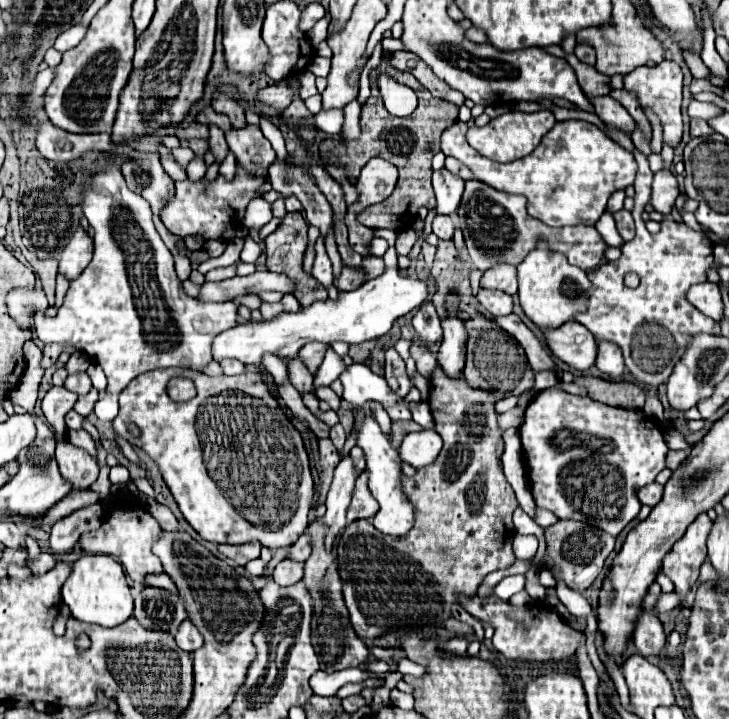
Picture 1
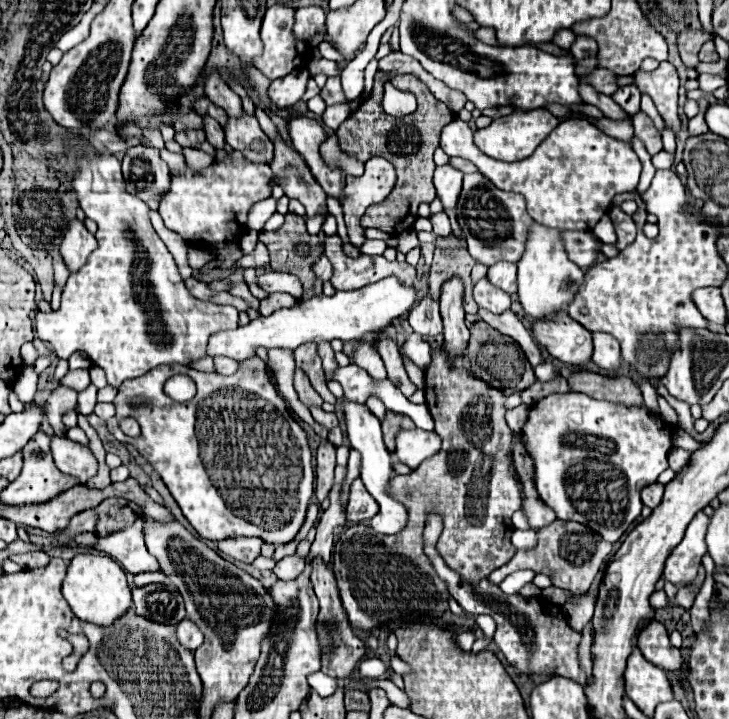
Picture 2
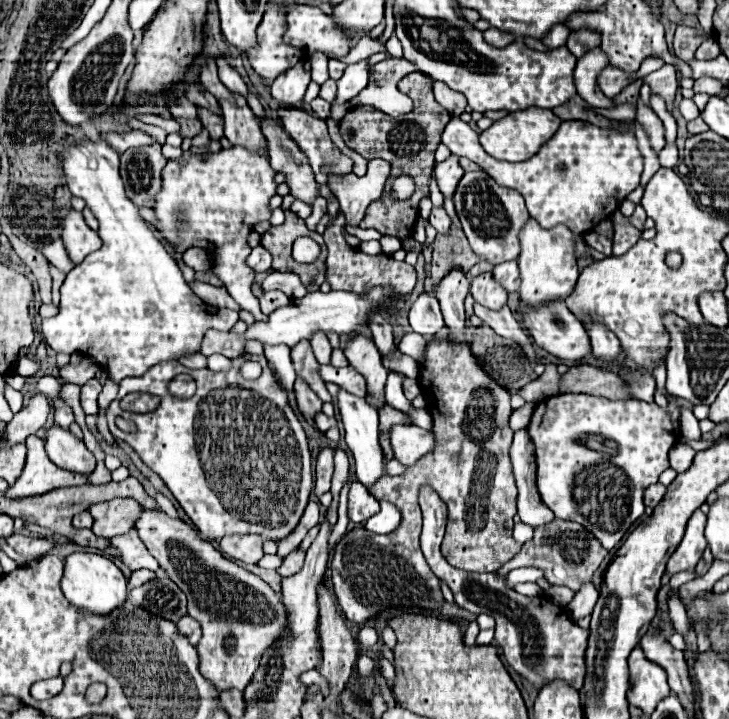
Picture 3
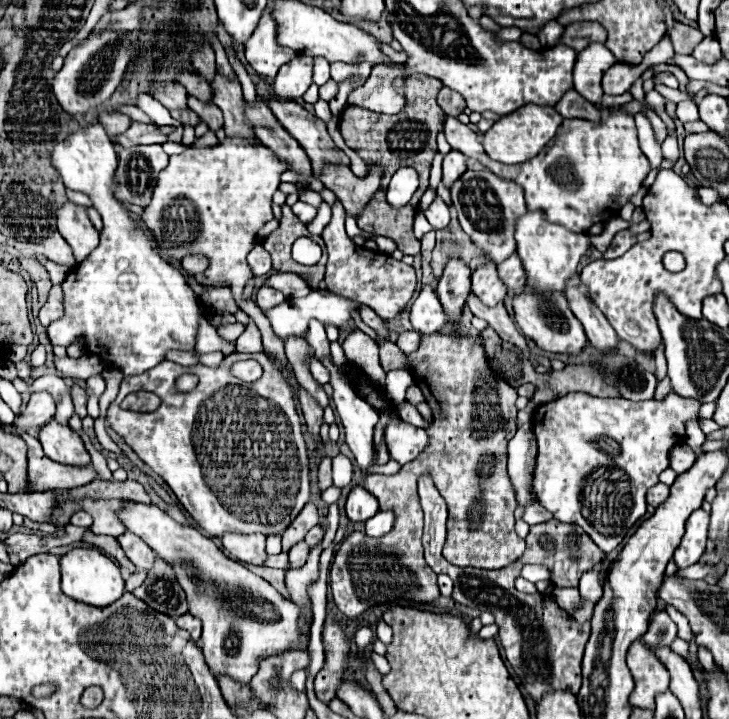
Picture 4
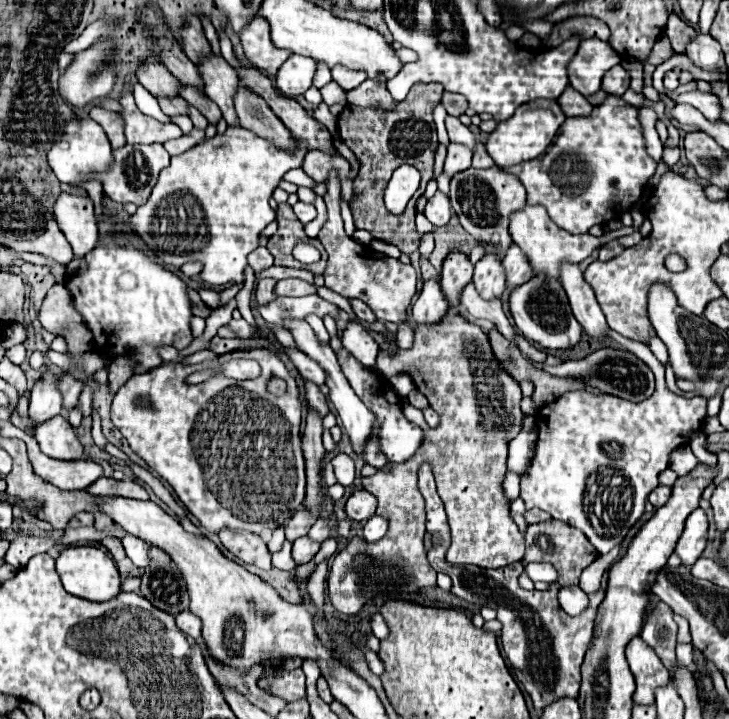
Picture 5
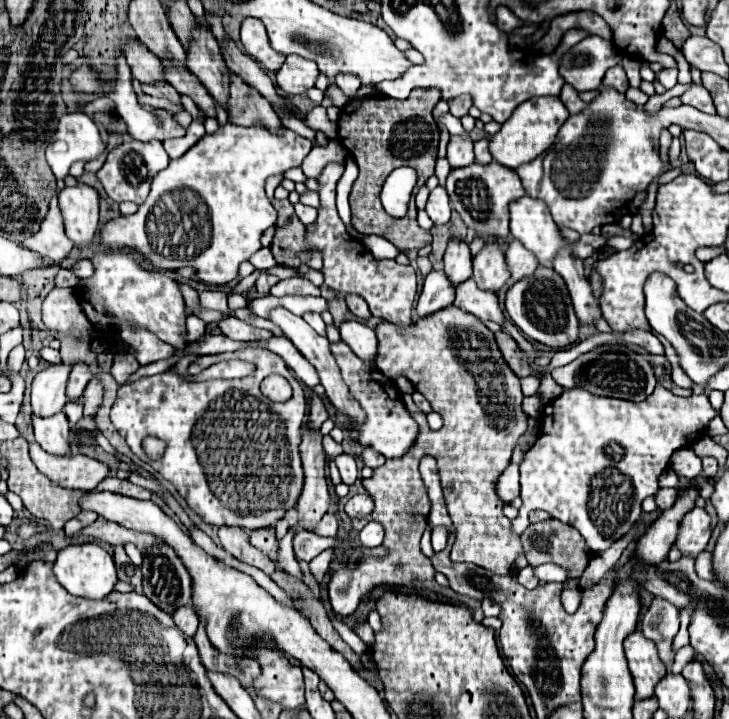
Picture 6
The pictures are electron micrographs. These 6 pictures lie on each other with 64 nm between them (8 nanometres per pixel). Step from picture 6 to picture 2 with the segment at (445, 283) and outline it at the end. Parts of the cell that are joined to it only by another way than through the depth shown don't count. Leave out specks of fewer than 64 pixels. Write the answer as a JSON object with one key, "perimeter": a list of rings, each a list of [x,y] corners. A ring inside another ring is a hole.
{"perimeter":[[[430,296],[422,298],[420,302],[416,302],[416,306],[412,306],[408,322],[414,328],[414,332],[420,336],[442,334],[442,318],[438,312],[438,302],[432,300]]]}

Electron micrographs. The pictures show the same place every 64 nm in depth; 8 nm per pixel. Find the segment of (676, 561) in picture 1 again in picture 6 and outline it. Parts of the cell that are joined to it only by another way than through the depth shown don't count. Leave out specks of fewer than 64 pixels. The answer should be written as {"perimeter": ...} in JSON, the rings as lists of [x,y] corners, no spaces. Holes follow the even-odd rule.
{"perimeter":[[[692,508],[680,522],[676,546],[684,556],[700,554],[712,536],[712,518],[704,508]]]}

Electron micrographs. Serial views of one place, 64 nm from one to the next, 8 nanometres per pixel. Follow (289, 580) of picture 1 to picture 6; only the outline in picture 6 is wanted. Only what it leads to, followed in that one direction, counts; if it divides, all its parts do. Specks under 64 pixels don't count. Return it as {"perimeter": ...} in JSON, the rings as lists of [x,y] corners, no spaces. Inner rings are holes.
{"perimeter":[[[302,530],[294,536],[294,552],[300,560],[306,560],[306,562],[310,562],[314,556],[318,556],[320,552],[324,552],[328,548],[332,548],[332,550],[340,548],[340,544],[342,544],[342,540],[336,536],[318,536],[318,534],[306,532],[306,530]]]}

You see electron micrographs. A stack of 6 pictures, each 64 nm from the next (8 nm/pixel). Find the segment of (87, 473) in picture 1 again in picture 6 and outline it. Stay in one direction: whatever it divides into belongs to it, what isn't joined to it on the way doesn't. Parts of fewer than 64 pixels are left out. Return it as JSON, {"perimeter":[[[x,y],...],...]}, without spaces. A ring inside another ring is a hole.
{"perimeter":[[[58,412],[50,418],[38,418],[32,414],[32,426],[36,434],[36,442],[54,456],[66,456],[68,454],[68,438],[70,438],[70,426],[64,416],[64,412]]]}

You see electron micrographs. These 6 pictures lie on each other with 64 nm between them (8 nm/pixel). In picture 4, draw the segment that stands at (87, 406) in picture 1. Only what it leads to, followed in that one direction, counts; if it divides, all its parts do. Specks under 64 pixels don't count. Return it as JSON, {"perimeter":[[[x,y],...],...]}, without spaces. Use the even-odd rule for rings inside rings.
{"perimeter":[[[102,374],[90,376],[90,378],[86,380],[86,392],[88,392],[88,414],[90,414],[94,420],[100,416],[100,410],[98,410],[98,398],[100,398],[100,394],[104,392],[104,388],[106,388],[106,382],[104,382]]]}

